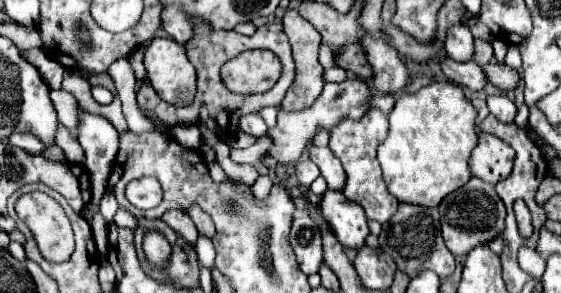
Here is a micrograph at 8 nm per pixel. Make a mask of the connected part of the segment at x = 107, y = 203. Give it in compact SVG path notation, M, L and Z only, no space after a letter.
M105 193L100 201L100 209L107 224L112 222L118 208L119 205L115 197L110 193Z

